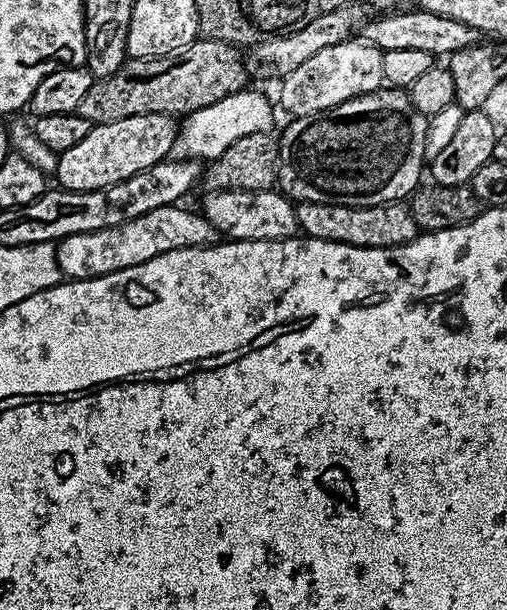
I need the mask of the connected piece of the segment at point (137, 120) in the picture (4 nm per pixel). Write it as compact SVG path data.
M168 113L133 115L129 119L117 119L113 123L92 125L89 135L58 154L54 180L69 191L97 191L121 183L137 171L145 171L164 160L174 150L175 137L179 133L176 118Z

